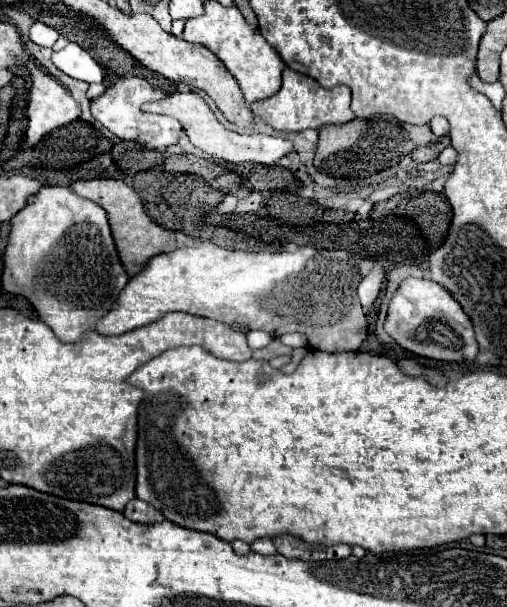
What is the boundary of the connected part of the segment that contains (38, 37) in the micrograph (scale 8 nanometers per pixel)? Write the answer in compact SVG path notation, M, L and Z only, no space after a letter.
M36 21L32 27L30 27L30 39L36 43L36 45L42 45L42 47L52 47L56 43L56 39L60 37L58 31L54 31L52 27Z

